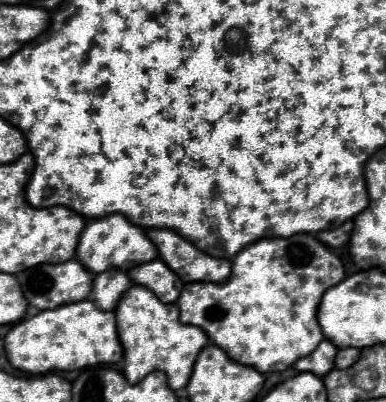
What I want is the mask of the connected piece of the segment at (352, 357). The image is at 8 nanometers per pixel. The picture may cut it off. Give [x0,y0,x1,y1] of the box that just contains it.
[335,348,361,370]

